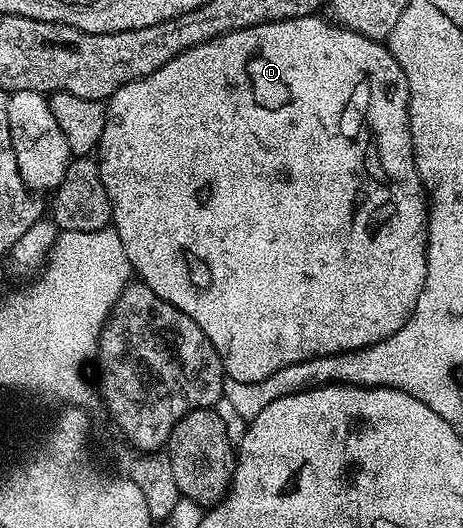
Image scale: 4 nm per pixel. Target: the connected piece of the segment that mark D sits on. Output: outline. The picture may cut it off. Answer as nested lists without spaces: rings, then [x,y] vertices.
[[[314,16],[311,18],[296,18],[295,20],[279,20],[271,24],[255,24],[251,28],[239,28],[239,32],[227,32],[210,42],[204,42],[191,47],[185,53],[175,56],[163,68],[151,72],[145,78],[127,83],[119,88],[107,100],[105,107],[105,123],[103,124],[103,136],[99,140],[95,157],[99,176],[103,180],[103,188],[107,188],[107,196],[113,202],[112,229],[119,232],[119,240],[123,240],[123,252],[127,252],[127,260],[132,273],[140,281],[145,283],[155,296],[167,300],[175,308],[182,310],[211,340],[215,352],[219,352],[221,367],[225,369],[226,379],[234,382],[254,382],[271,376],[271,372],[279,372],[279,368],[287,368],[287,364],[299,364],[303,360],[311,360],[315,356],[331,356],[342,354],[352,350],[362,350],[368,346],[379,344],[387,340],[411,316],[415,304],[419,304],[419,292],[423,292],[423,280],[427,280],[427,256],[425,244],[429,241],[429,207],[425,186],[421,183],[421,177],[417,171],[417,165],[413,159],[413,145],[411,144],[411,132],[409,131],[409,89],[407,88],[407,76],[403,76],[403,68],[395,60],[395,56],[389,50],[384,41],[368,38],[359,32],[349,30],[345,26],[339,26],[328,17]]]

